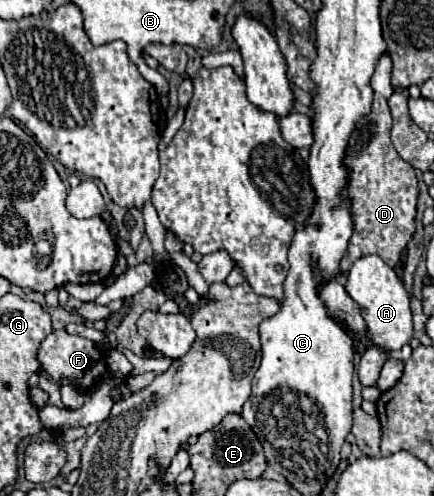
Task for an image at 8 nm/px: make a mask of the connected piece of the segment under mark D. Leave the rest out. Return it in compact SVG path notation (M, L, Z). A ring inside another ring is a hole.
M382 54L376 72L372 76L372 90L374 90L372 110L368 116L358 120L344 160L346 166L350 168L348 194L352 198L354 232L348 244L348 254L340 264L342 272L348 270L350 262L368 254L380 256L392 268L398 266L406 250L406 244L412 240L416 232L418 178L414 168L398 156L390 140L392 118L390 118L388 98L394 92L394 88L390 86L390 70L392 70L392 62L388 54Z

